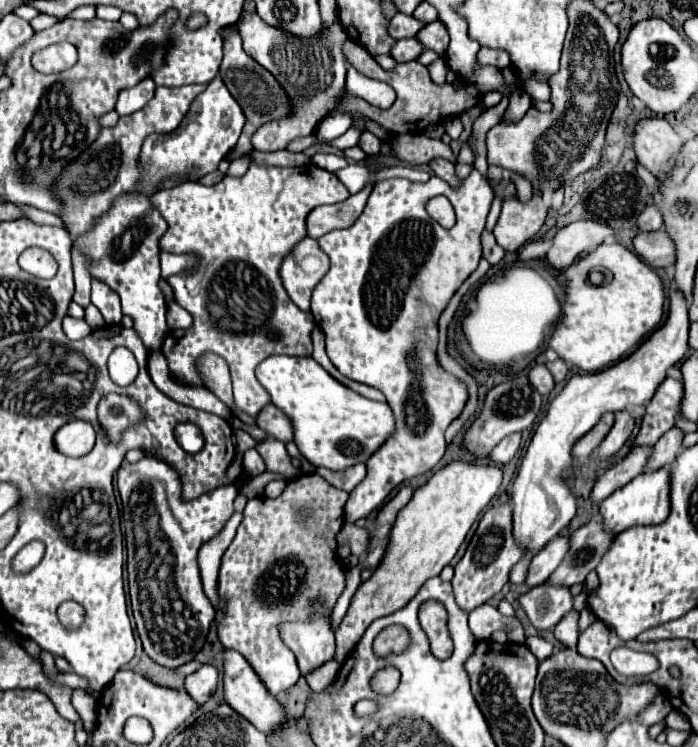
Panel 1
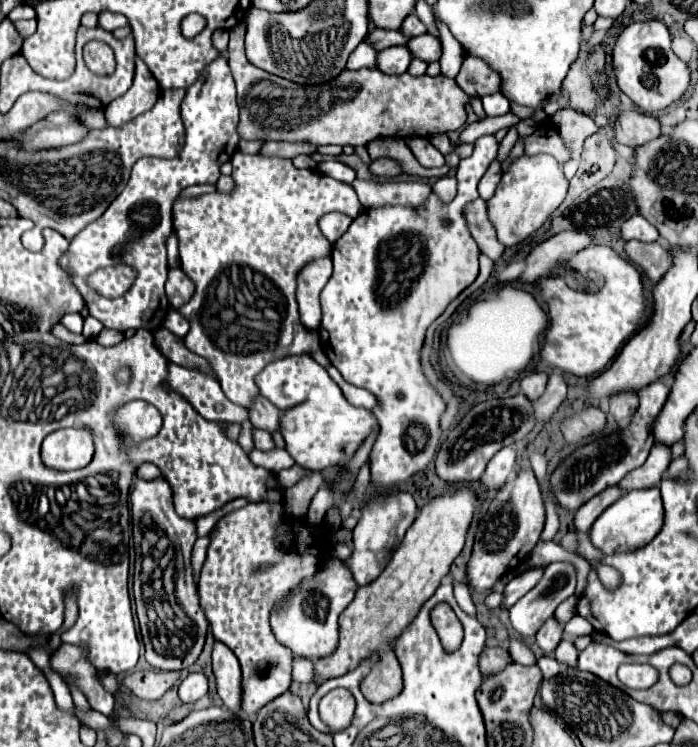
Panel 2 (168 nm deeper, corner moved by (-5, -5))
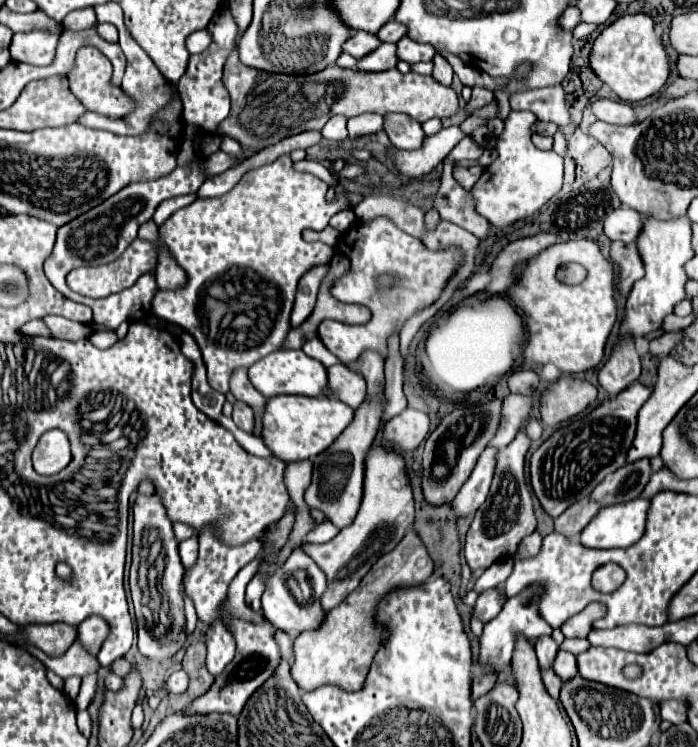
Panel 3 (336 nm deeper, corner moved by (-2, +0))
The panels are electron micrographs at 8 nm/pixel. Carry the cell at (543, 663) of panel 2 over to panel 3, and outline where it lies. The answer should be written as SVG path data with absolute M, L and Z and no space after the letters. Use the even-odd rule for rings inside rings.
M542 669L542 681L544 681L548 693L550 693L554 699L558 699L558 691L560 691L562 681L560 681L560 677L554 673L554 669L548 669L548 671Z

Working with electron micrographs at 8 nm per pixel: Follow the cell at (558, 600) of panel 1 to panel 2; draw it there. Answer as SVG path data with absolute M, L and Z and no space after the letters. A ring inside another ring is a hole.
M555 618L547 620L547 624L537 632L537 644L545 652L545 656L551 656L551 652L559 646L563 636L563 628L555 622Z

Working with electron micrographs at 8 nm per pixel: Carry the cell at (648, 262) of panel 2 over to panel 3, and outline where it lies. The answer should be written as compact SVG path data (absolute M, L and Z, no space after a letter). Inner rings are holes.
M614 241L610 249L610 259L618 267L618 289L622 295L628 295L632 285L644 277L644 263L636 243Z

